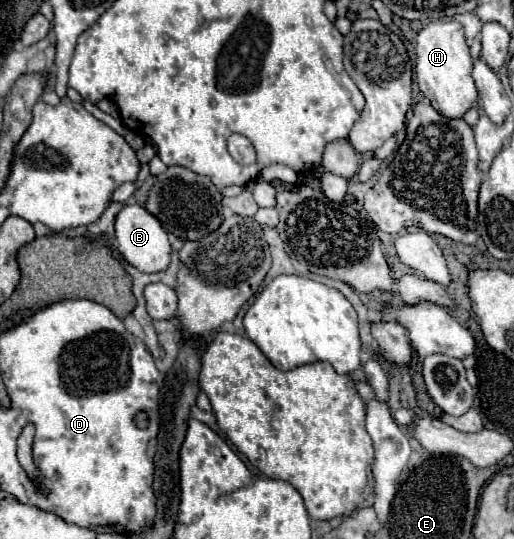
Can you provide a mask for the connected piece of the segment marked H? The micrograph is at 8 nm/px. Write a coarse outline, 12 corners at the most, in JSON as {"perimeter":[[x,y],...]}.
{"perimeter":[[463,26],[419,30],[415,72],[435,108],[463,118],[479,98]]}

